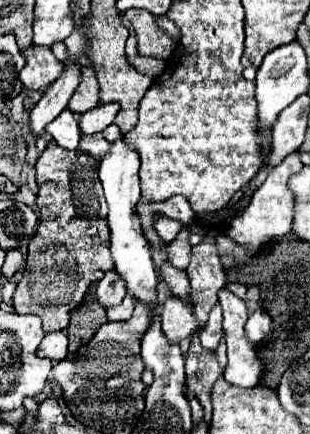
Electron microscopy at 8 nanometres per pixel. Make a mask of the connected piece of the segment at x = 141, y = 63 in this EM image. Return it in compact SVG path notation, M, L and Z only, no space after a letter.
M126 24L130 28L130 36L128 36L128 42L126 42L126 54L128 54L128 62L132 66L136 66L138 72L150 76L150 78L156 78L158 74L162 74L164 70L164 60L158 60L158 58L148 58L148 56L140 56L138 54L138 48L136 48L136 32L130 24Z

